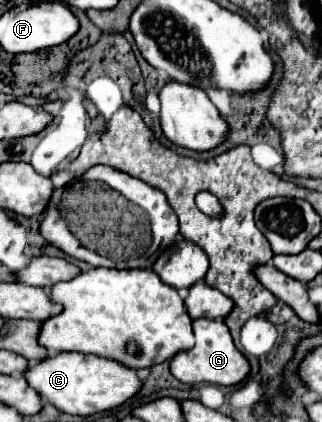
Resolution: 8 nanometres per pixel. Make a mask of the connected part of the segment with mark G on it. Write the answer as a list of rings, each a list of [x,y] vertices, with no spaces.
[[[197,319],[193,323],[195,331],[195,347],[189,351],[181,351],[171,359],[171,373],[185,385],[201,385],[201,383],[211,383],[211,385],[237,385],[243,379],[247,379],[251,365],[245,359],[245,355],[235,347],[231,333],[227,325],[217,319]]]

